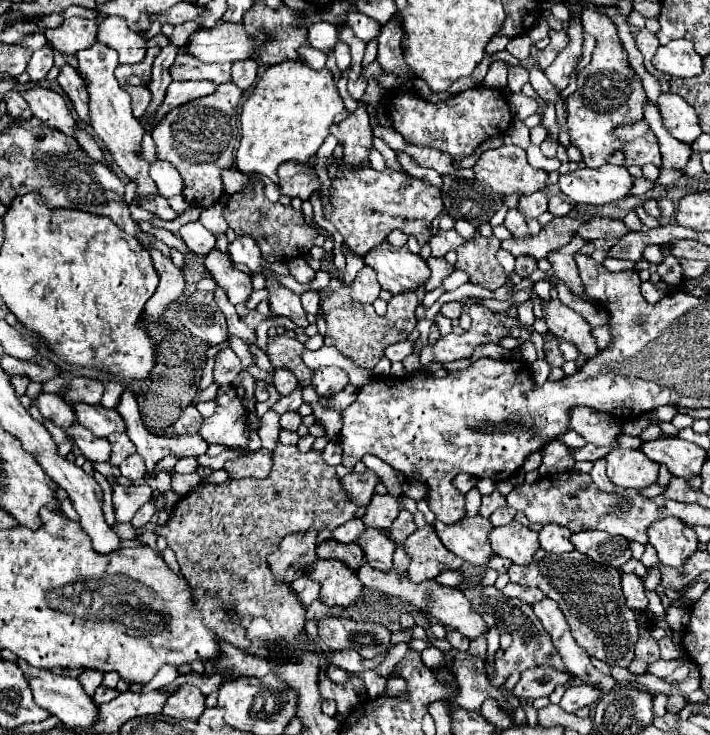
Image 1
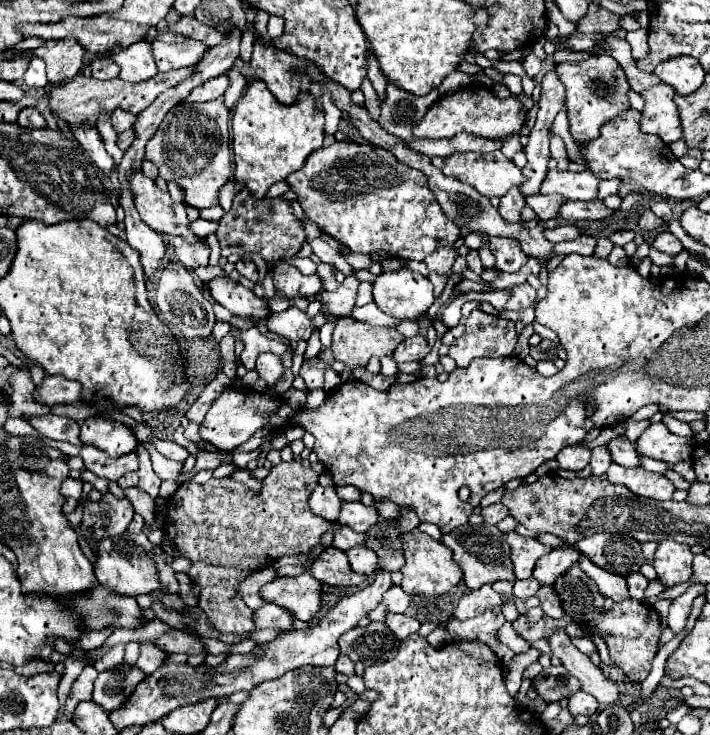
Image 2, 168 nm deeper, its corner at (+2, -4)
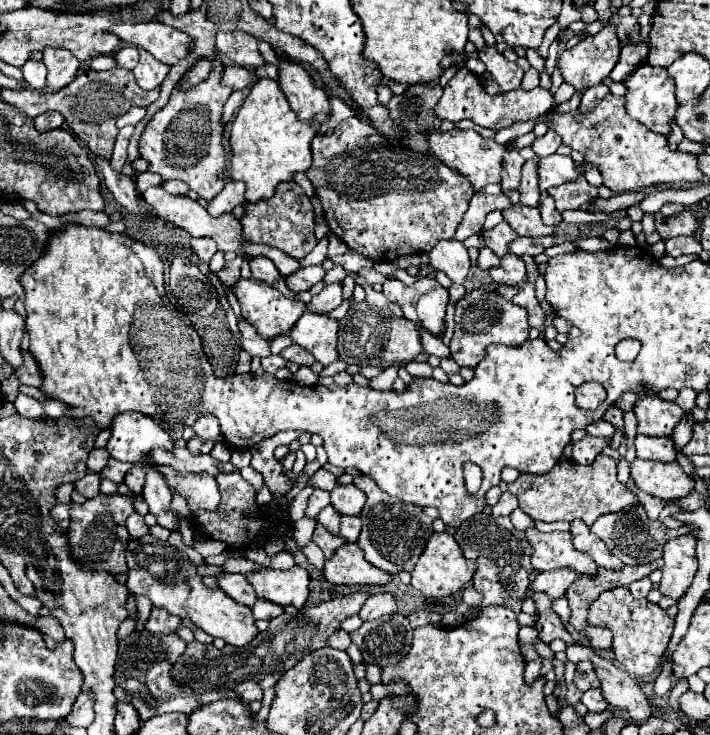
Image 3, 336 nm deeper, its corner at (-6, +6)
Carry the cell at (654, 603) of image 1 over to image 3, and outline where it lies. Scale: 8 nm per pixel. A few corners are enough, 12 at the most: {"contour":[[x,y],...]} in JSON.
{"contour":[[648,577],[630,585],[636,599],[646,597],[652,589]]}

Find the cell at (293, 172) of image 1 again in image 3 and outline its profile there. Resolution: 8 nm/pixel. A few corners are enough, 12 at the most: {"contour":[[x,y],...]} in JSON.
{"contour":[[360,117],[306,171],[330,231],[388,263],[452,239],[474,195]]}

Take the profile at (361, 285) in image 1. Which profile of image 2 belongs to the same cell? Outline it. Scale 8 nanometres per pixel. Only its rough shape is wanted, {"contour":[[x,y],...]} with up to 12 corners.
{"contour":[[346,277],[336,291],[320,293],[322,309],[348,315],[354,309],[356,277]]}

